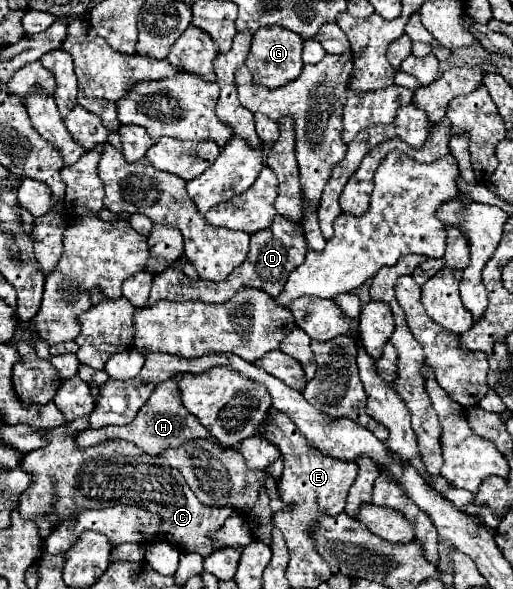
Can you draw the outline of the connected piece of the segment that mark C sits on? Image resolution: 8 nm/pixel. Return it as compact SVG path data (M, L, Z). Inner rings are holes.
M87 417L75 419L67 427L61 425L55 429L47 429L45 431L47 445L43 449L35 449L21 457L19 467L31 477L29 487L23 491L23 497L19 499L19 513L25 519L35 521L35 517L47 515L49 511L53 511L57 515L55 527L59 527L61 523L71 521L71 509L99 509L101 505L113 505L113 503L143 503L143 507L147 511L157 513L161 517L159 531L155 533L157 541L165 541L179 551L193 551L199 555L213 553L215 547L211 541L211 533L215 533L215 529L219 529L219 525L223 525L225 519L231 517L231 513L233 513L231 507L207 507L207 505L199 503L199 499L193 495L193 491L189 489L189 485L185 483L185 479L181 477L181 473L177 469L167 465L167 461L163 461L163 457L151 457L151 455L143 453L139 447L131 445L129 441L115 439L115 441L99 443L95 447L79 449L75 445L75 433L79 433L83 429L87 429Z

